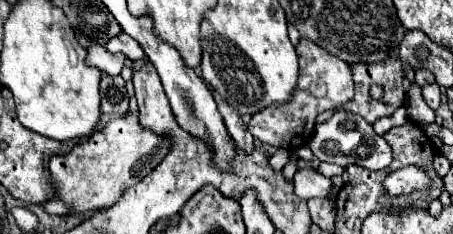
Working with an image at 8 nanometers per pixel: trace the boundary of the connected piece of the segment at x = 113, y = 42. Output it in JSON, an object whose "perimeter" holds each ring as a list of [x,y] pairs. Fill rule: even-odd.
{"perimeter":[[[120,33],[116,37],[112,37],[108,43],[106,43],[106,49],[110,53],[122,53],[126,55],[130,61],[138,61],[138,59],[144,59],[144,51],[140,47],[138,41],[134,41],[130,35],[126,33]]]}

